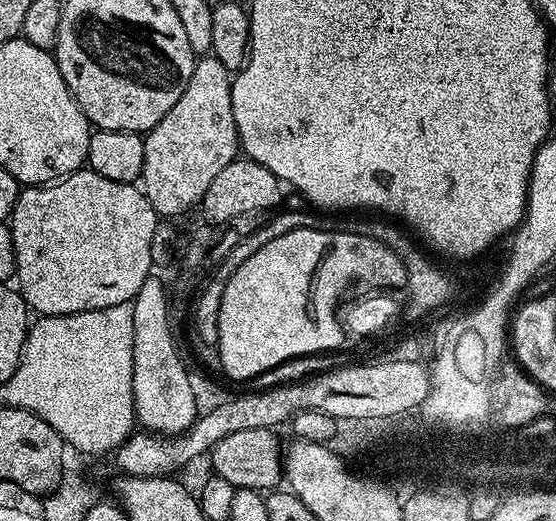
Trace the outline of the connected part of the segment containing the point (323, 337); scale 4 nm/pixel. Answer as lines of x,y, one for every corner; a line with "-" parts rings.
317,225
314,229
294,229
290,233
282,233
282,237
274,237
274,241
258,249
250,261
242,261
242,265
238,265
222,293
218,345
223,374
232,379
251,381
264,371
297,356
339,352
344,347
346,331
338,318
338,308
345,298
344,290
355,279
369,279
380,289
386,288
384,286
403,288
408,281
406,269
391,247
370,235
355,235
353,231
323,231

